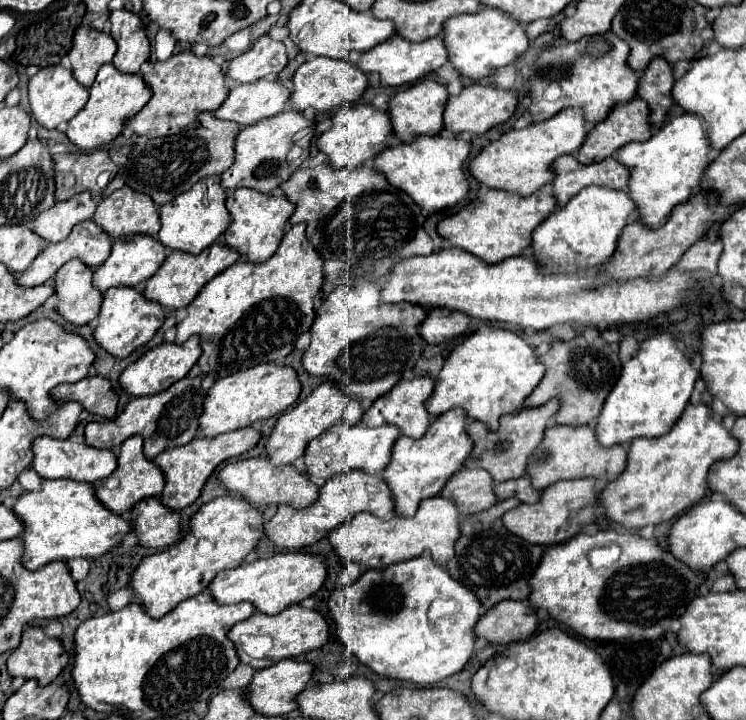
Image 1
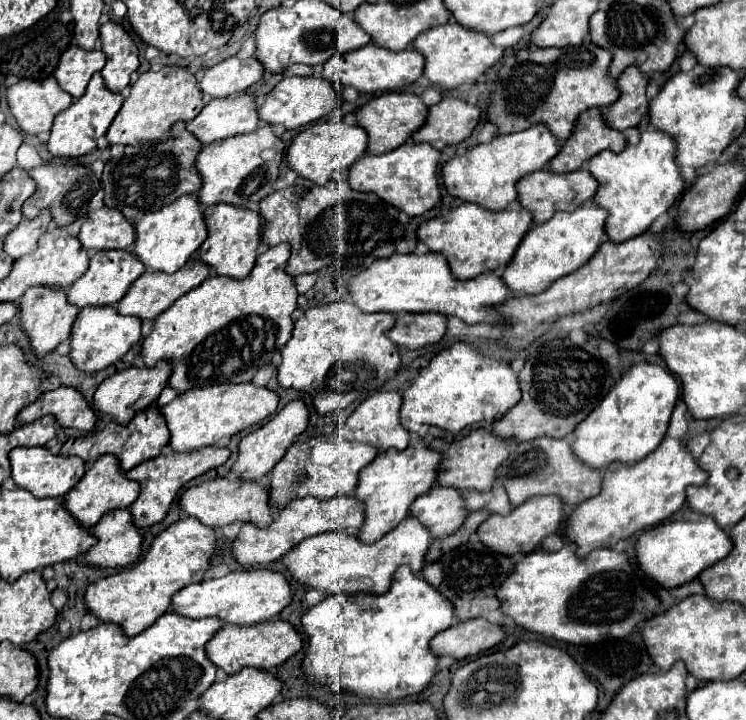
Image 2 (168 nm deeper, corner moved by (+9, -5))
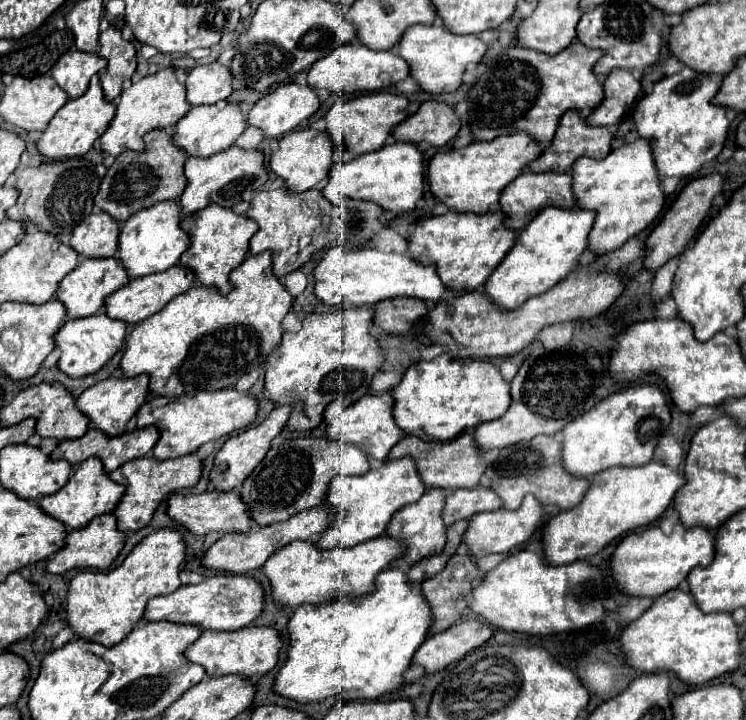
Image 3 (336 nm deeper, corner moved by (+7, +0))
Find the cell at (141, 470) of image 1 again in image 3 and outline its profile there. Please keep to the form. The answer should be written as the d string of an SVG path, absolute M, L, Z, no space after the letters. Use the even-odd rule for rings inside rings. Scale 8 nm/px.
M87 458L85 462L81 462L75 468L69 482L57 494L41 498L39 506L53 518L67 524L69 528L83 528L91 518L105 514L105 512L113 512L117 508L119 500L123 498L123 494L125 494L125 486L117 484L109 478L109 474L103 470L103 464L99 462L99 458Z

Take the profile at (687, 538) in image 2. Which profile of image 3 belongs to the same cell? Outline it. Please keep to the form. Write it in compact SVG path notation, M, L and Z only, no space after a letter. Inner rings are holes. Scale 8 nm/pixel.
M675 524L669 534L659 526L641 532L627 534L621 544L617 544L611 566L619 588L631 596L661 596L679 586L687 578L689 570L697 566L709 566L715 558L715 536L707 528L685 528Z

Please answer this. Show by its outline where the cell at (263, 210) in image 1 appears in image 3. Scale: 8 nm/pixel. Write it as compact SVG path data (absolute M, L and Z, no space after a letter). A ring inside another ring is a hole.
M207 206L195 214L187 214L181 224L183 230L191 234L191 246L183 252L181 264L191 268L201 284L217 286L223 294L227 294L233 288L229 274L239 268L249 254L249 240L257 232L255 220L225 206Z

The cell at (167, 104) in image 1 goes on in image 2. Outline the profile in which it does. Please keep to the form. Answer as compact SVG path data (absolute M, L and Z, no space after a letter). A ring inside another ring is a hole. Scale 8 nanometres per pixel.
M163 67L157 73L147 71L139 75L135 85L131 85L123 107L119 109L105 137L109 145L155 145L169 137L169 127L173 123L189 123L189 119L193 119L201 107L205 107L205 101L201 91L197 91L197 79L193 73L189 73L189 69Z

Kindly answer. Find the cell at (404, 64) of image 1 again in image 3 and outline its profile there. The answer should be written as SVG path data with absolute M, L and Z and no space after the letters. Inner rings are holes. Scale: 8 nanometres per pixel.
M359 42L353 44L343 44L337 50L333 50L331 54L327 54L325 58L321 58L319 62L315 62L309 70L307 82L309 86L321 90L321 88L329 88L333 92L377 92L377 90L387 90L389 86L405 80L409 76L409 68L407 62L403 58L399 58L399 54L387 50L387 52L377 52L371 50Z

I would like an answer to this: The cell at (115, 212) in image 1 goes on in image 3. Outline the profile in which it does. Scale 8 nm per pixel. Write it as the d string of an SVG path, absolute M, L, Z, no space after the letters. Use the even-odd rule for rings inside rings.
M89 214L71 236L71 246L85 258L115 256L115 238L119 236L119 222L109 214Z

